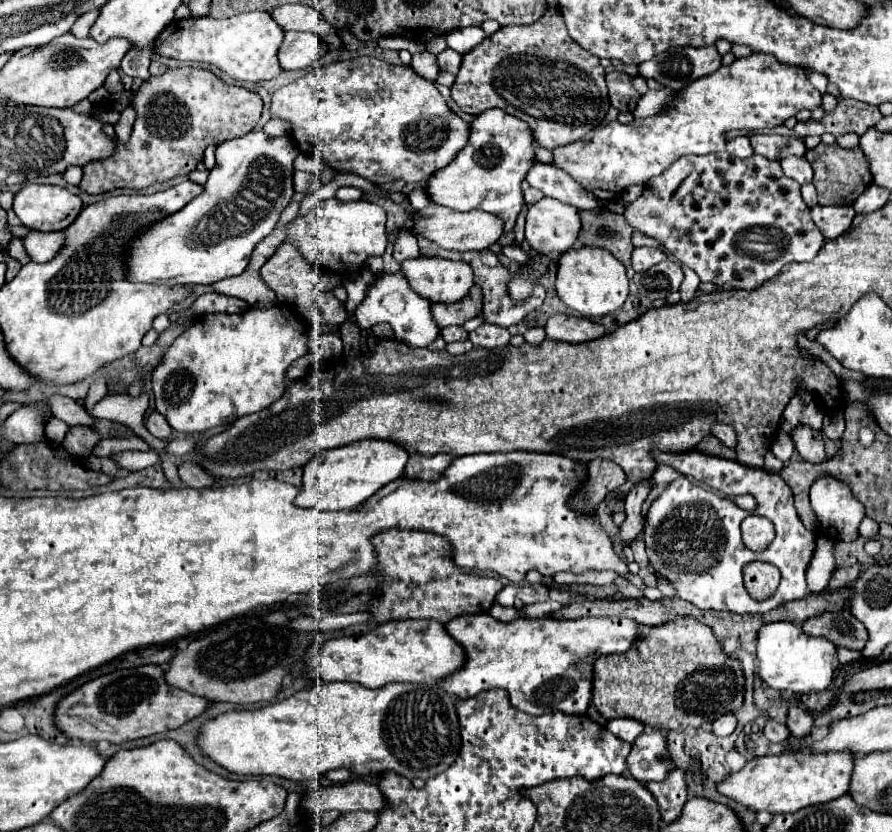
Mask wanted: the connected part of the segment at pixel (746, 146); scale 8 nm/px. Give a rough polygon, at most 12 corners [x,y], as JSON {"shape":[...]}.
{"shape":[[734,138],[728,150],[738,158],[748,158],[752,146],[748,138]]}

